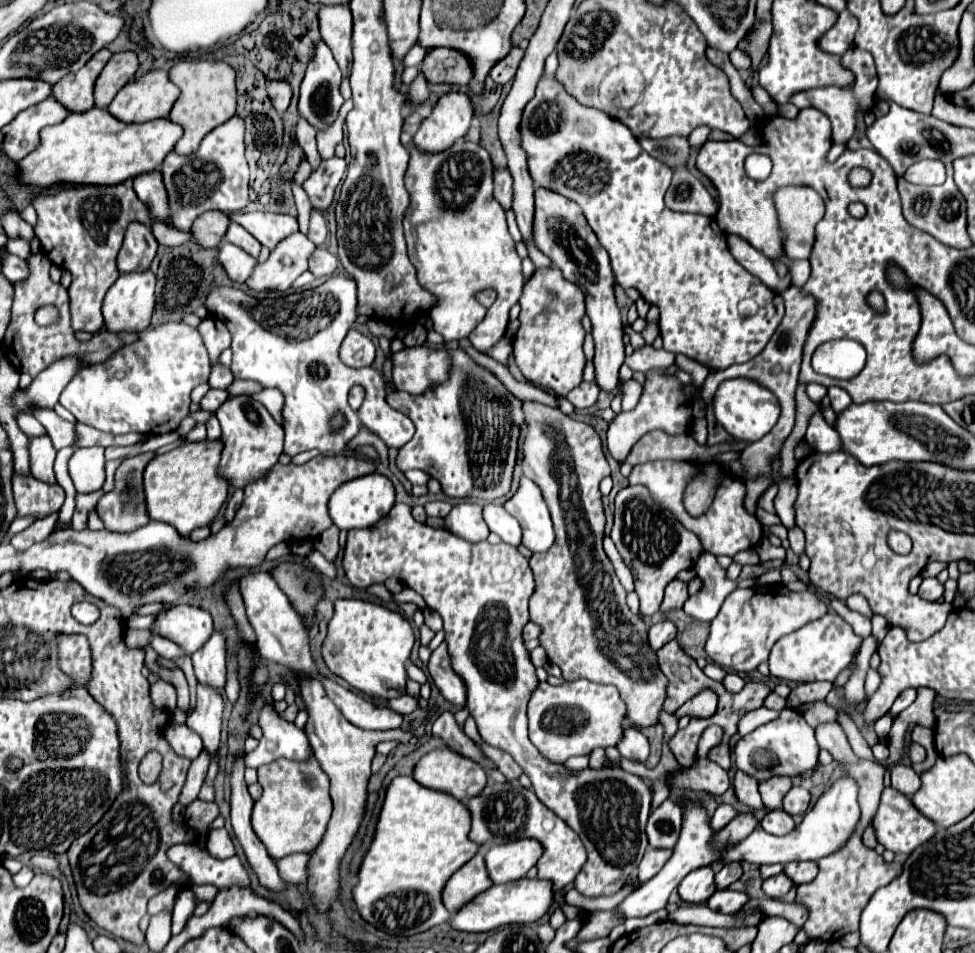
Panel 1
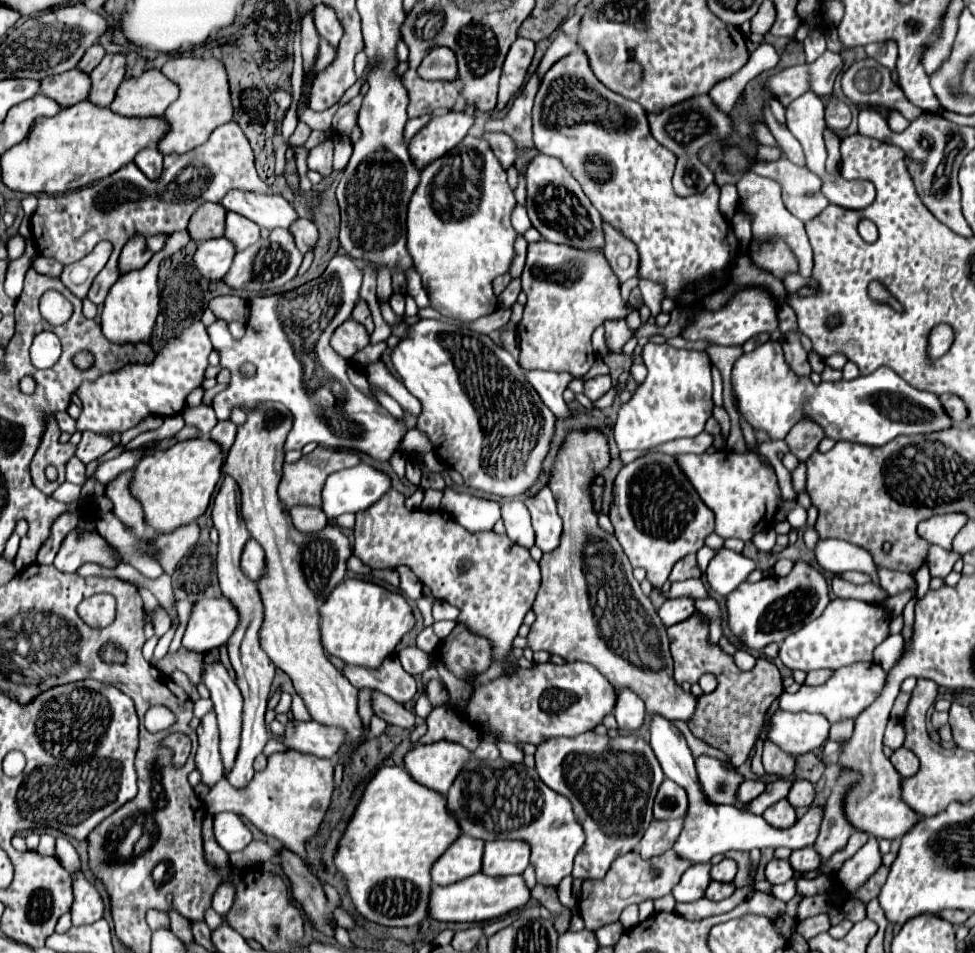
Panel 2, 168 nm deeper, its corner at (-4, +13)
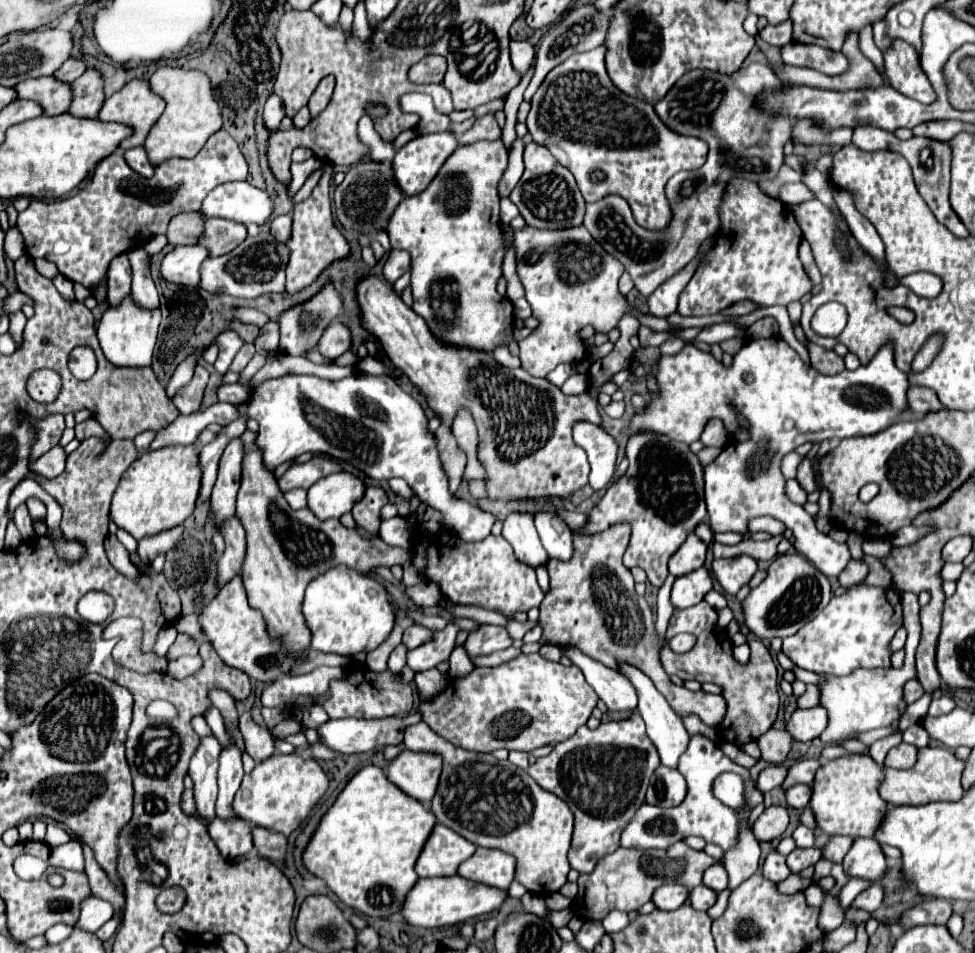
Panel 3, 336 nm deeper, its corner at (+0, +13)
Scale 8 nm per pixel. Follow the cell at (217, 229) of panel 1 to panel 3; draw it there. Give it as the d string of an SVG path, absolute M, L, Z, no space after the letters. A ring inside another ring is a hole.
M201 211L179 213L171 219L167 229L167 239L171 245L195 245L203 235L205 215Z

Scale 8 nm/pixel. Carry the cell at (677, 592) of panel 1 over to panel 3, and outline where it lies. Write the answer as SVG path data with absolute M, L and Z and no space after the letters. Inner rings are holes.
M689 535L687 541L669 559L669 573L675 577L683 577L699 569L705 561L705 555L707 555L707 545L697 535Z

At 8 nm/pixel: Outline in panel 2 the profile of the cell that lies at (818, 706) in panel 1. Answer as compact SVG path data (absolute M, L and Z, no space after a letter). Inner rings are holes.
M845 719L845 721L839 721L839 723L835 723L835 725L831 725L831 735L829 735L829 739L833 739L833 741L847 741L849 737L851 737L851 733L853 733L853 721L851 719Z

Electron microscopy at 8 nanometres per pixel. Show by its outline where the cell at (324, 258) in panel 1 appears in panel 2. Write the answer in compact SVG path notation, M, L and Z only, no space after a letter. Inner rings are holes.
M303 217L293 221L293 225L289 227L289 233L293 235L295 245L301 253L307 253L309 249L313 249L317 243L317 237L319 237L317 227L309 219L303 219Z

